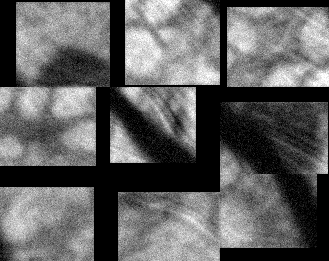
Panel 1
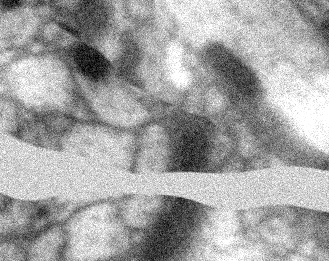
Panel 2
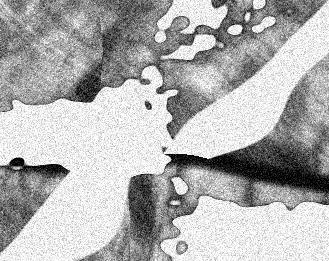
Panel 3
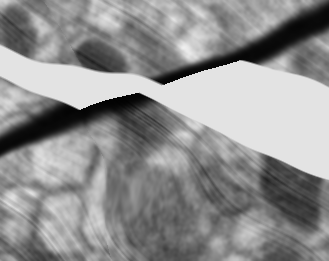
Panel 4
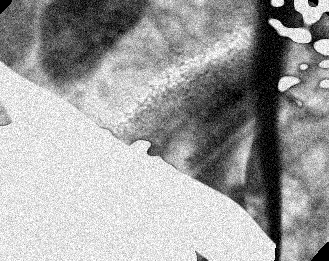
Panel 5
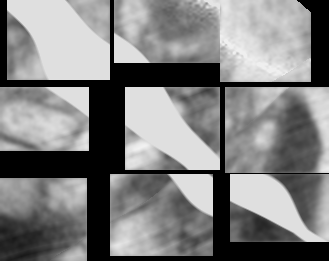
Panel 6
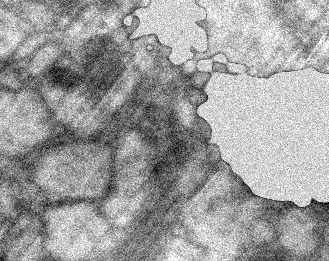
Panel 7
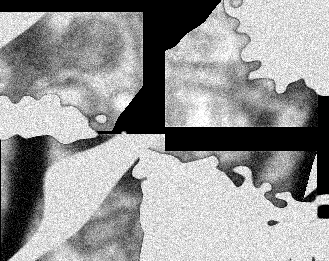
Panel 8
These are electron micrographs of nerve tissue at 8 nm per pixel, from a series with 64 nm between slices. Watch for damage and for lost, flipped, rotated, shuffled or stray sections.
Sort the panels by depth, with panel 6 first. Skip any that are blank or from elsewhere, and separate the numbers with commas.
6, 7, 2, 3, 8, 4, 5, 1

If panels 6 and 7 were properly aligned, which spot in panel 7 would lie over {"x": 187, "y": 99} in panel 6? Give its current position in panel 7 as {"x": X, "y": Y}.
{"x": 136, "y": 126}

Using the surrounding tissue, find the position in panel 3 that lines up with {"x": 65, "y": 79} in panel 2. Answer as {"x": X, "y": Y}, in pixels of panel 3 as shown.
{"x": 165, "y": 232}

